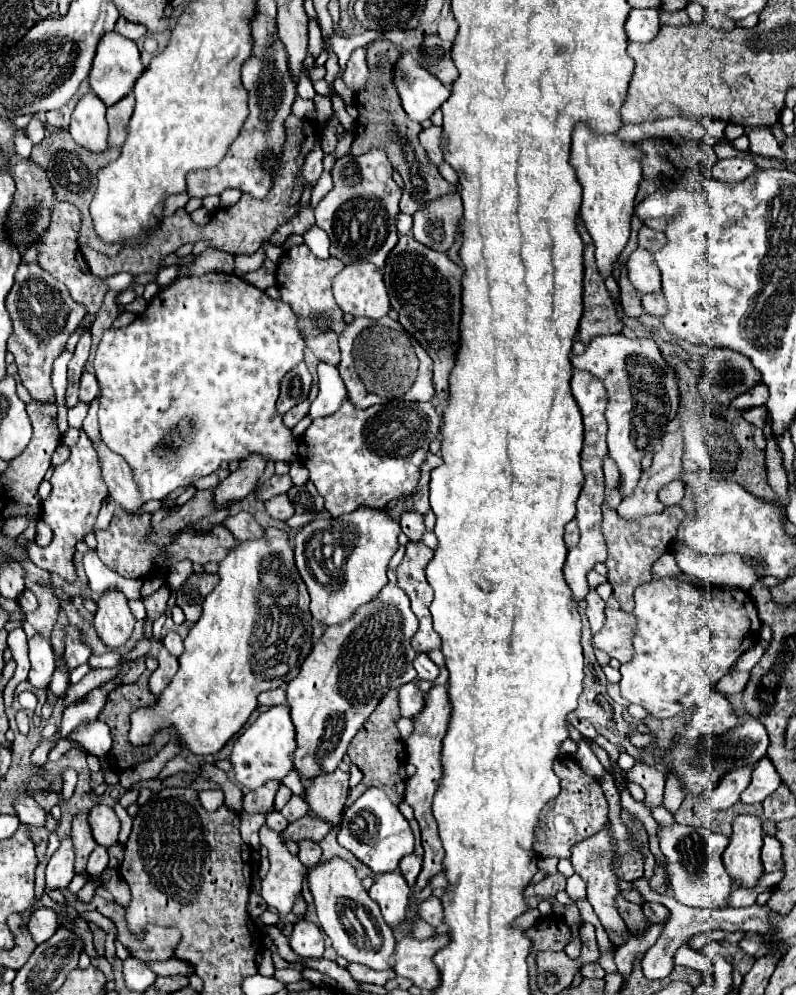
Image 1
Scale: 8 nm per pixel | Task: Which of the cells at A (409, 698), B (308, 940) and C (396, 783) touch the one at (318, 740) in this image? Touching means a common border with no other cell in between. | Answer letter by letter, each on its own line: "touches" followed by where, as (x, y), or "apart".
A: touches (406, 683)
B: apart
C: touches (369, 716)

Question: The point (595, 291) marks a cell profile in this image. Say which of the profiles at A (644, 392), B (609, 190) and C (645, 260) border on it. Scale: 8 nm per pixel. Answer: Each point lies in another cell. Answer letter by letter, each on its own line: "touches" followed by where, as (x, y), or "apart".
A: touches (603, 335)
B: touches (593, 247)
C: apart

